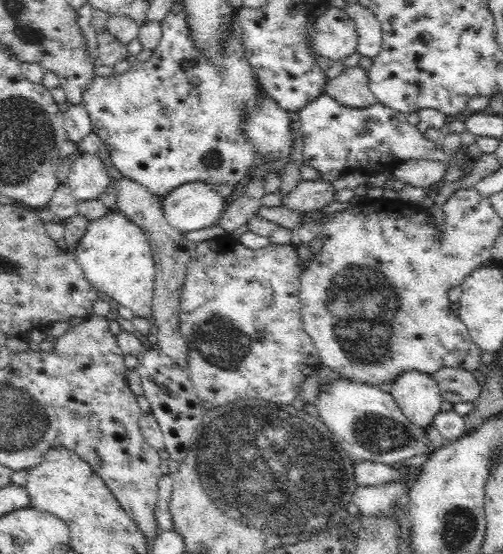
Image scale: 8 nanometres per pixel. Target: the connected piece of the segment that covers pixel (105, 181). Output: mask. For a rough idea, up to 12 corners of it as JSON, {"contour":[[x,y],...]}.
{"contour":[[96,154],[74,158],[66,184],[79,201],[111,182]]}

